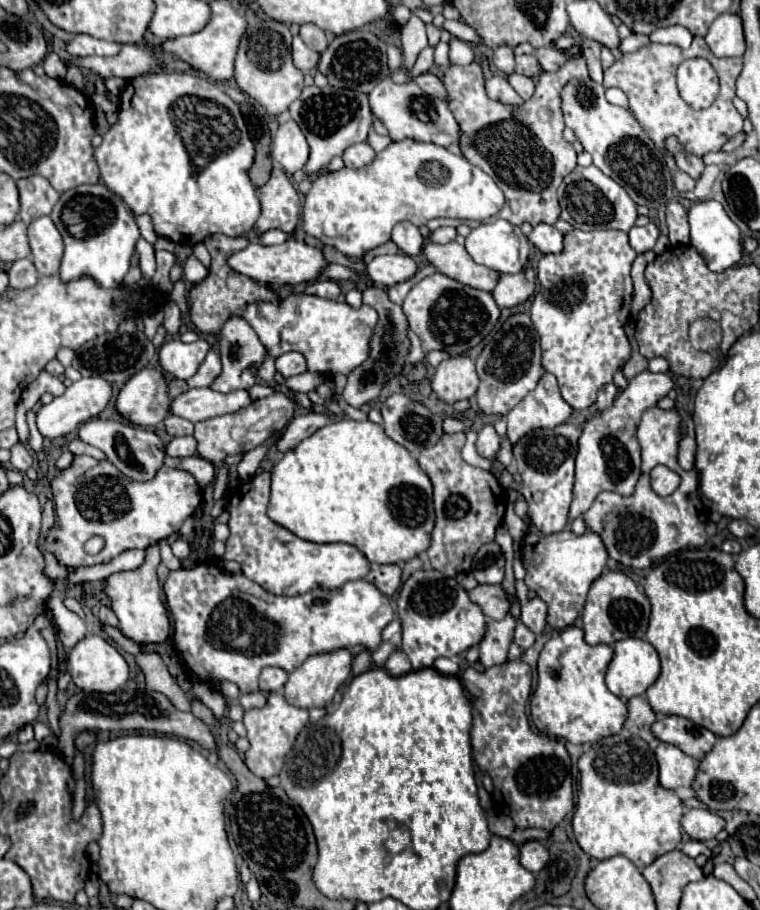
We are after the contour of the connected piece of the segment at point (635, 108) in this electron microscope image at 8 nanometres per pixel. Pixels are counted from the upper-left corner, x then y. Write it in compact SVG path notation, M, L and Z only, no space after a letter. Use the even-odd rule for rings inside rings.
M696 36L688 50L682 50L672 44L648 44L638 52L624 54L622 60L614 62L608 70L604 70L602 86L616 86L620 88L630 102L630 110L634 112L636 120L642 124L644 132L650 134L658 148L664 148L666 136L676 136L686 152L702 156L706 152L720 152L720 148L728 142L730 136L742 132L742 116L734 108L734 84L742 70L742 58L716 58L710 48L706 46L704 38ZM688 58L706 58L716 68L720 76L720 94L716 102L706 110L692 110L678 94L676 88L676 68Z

